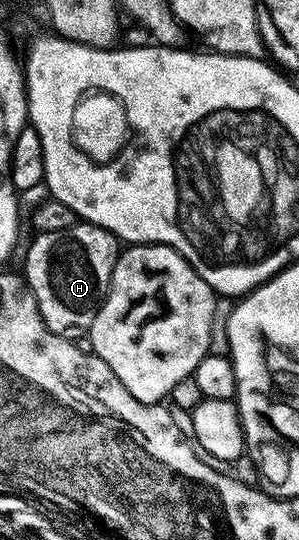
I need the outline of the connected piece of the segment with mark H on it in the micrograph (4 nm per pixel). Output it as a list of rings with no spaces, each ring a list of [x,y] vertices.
[[[76,223],[67,230],[38,232],[25,253],[23,276],[39,303],[41,318],[60,337],[77,339],[93,326],[119,256],[119,238],[103,227]]]

